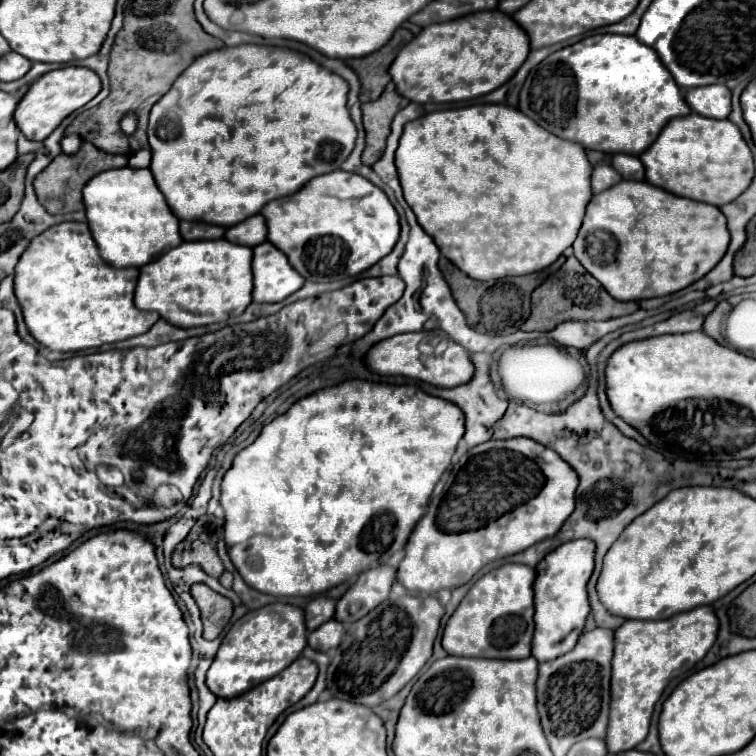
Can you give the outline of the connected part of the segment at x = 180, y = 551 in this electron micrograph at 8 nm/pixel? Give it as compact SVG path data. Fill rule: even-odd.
M200 516L194 524L194 528L190 530L190 534L186 536L186 540L182 540L174 554L172 554L172 564L176 568L184 568L188 564L198 564L204 568L206 574L218 578L224 572L222 560L216 552L216 544L220 540L222 534L222 526L224 520L216 518L216 516Z

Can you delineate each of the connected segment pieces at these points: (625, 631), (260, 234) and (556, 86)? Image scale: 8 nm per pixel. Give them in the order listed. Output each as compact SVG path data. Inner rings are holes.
M700 606L670 620L626 620L616 630L616 648L612 658L612 708L606 744L608 752L636 748L650 728L650 718L668 682L700 662L718 636L718 618L712 606Z
M256 214L256 216L250 216L248 220L232 226L226 230L226 240L230 242L236 242L236 244L244 244L244 246L258 246L266 240L266 234L268 234L268 228L266 228L266 220L262 214Z
M594 34L586 36L542 60L534 66L522 86L518 108L558 138L578 142L584 148L610 152L610 154L634 154L640 156L652 140L660 134L660 128L676 116L688 116L692 110L684 100L672 74L664 68L658 54L634 36L622 34Z

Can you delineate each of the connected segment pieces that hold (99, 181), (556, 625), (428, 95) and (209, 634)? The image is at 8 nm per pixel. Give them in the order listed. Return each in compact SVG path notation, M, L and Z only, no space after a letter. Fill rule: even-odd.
M116 168L100 172L84 186L86 218L102 258L116 268L140 268L182 242L180 220L158 190L150 168Z
M570 540L564 542L560 548L548 552L544 560L536 566L536 582L534 582L534 604L536 604L536 630L532 642L532 656L538 662L548 662L570 652L578 638L566 638L572 630L584 630L586 618L590 614L590 600L588 600L588 580L594 572L594 554L596 544L592 540Z
M500 10L474 12L460 20L424 28L398 52L390 66L390 76L398 92L412 102L424 104L434 98L460 102L500 88L512 74L516 74L528 52L528 36L512 24L512 16Z
M194 584L192 598L196 600L196 604L202 612L204 638L214 640L224 630L224 626L228 624L228 620L232 616L232 600L210 590L206 584ZM222 616L224 616L224 622L222 622Z

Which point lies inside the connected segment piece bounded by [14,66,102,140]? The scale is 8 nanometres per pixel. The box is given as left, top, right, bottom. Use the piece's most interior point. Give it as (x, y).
(56, 95)

